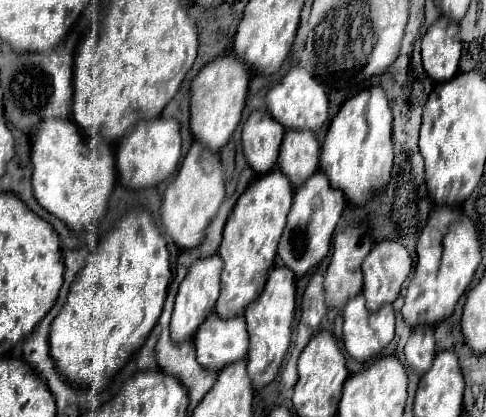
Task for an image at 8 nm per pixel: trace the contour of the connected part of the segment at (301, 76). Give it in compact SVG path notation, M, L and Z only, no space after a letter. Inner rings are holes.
M302 66L290 68L290 72L266 94L266 106L268 106L270 114L278 122L282 122L282 126L286 130L318 132L328 120L328 96L326 96L326 90Z

